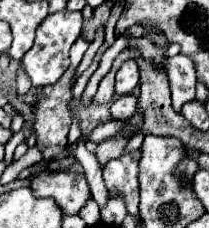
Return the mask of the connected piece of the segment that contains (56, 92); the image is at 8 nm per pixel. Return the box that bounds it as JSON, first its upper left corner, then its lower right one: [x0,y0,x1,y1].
[34,39,88,161]

